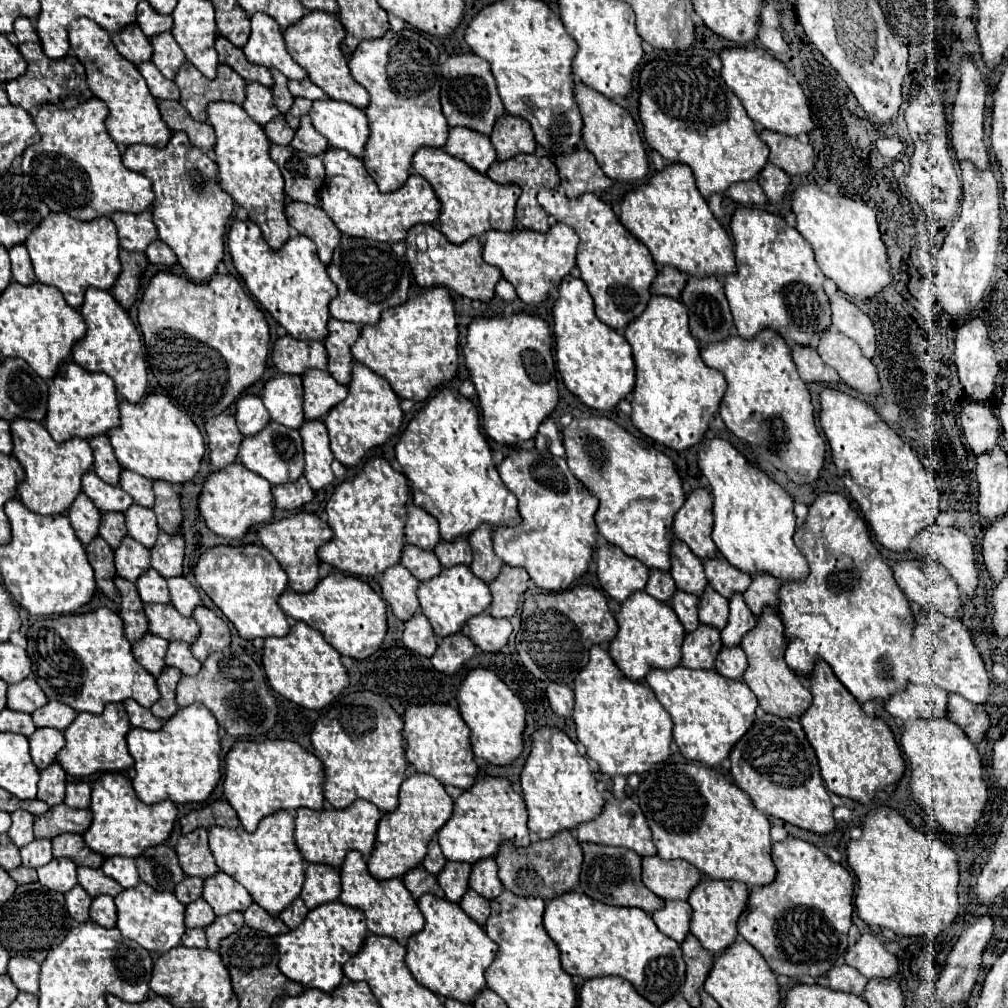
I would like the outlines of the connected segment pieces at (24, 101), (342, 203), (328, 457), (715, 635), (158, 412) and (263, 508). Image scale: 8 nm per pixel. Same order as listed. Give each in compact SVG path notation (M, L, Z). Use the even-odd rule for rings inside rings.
M17 17L15 19L15 35L17 35L17 47L19 47L23 59L27 61L27 71L21 77L11 79L11 81L5 83L7 97L9 97L9 101L13 105L23 107L25 111L33 111L33 109L37 109L43 103L61 103L61 105L67 103L67 109L73 109L73 107L81 105L85 99L91 99L93 97L93 93L85 85L83 65L75 57L71 57L71 55L65 55L63 59L49 59L43 53L43 49L41 49L41 41L37 39L37 31L35 31L31 19ZM67 77L71 79L73 89L67 89L65 87L63 81Z
M329 147L321 155L321 161L325 165L325 185L319 191L321 209L345 235L393 243L403 241L409 227L417 223L433 223L439 217L441 203L421 175L413 173L397 191L381 193L359 157Z
M305 419L301 425L303 449L305 449L305 471L311 489L323 489L333 483L335 475L331 471L333 453L329 449L327 429L321 419Z
M699 625L685 635L681 665L689 669L711 669L717 649L721 649L719 629L713 625Z
M149 393L139 403L121 401L119 411L121 425L113 427L107 435L123 469L135 471L151 481L163 479L169 483L185 483L199 471L205 453L203 435L191 417L175 407L167 395Z
M231 463L219 471L207 475L199 493L199 513L207 527L225 539L243 539L251 525L269 523L273 517L271 485L261 475L255 475L241 463Z

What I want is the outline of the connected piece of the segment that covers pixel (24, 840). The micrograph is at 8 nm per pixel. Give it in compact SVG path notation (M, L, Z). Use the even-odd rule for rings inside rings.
M19 809L19 811L13 811L11 813L11 819L13 819L13 823L11 823L11 827L9 827L9 837L11 837L11 841L17 845L17 847L23 847L23 845L27 845L27 843L31 843L35 837L33 837L33 815L29 813L29 811L23 811L23 809Z

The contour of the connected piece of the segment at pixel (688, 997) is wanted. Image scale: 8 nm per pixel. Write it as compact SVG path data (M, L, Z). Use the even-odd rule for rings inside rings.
M693 935L685 937L685 941L681 943L681 951L683 951L683 961L687 963L685 981L681 985L681 995L691 1007L697 1007L699 1003L697 991L703 987L703 981L711 969L713 953L703 949L701 943Z

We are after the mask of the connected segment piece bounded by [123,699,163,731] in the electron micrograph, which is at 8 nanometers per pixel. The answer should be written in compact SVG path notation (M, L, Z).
M125 699L123 705L125 705L125 711L129 713L129 721L131 721L133 727L143 727L143 729L149 729L149 731L157 731L157 729L161 729L163 721L157 719L149 709L141 707L137 701L133 701L133 699Z

